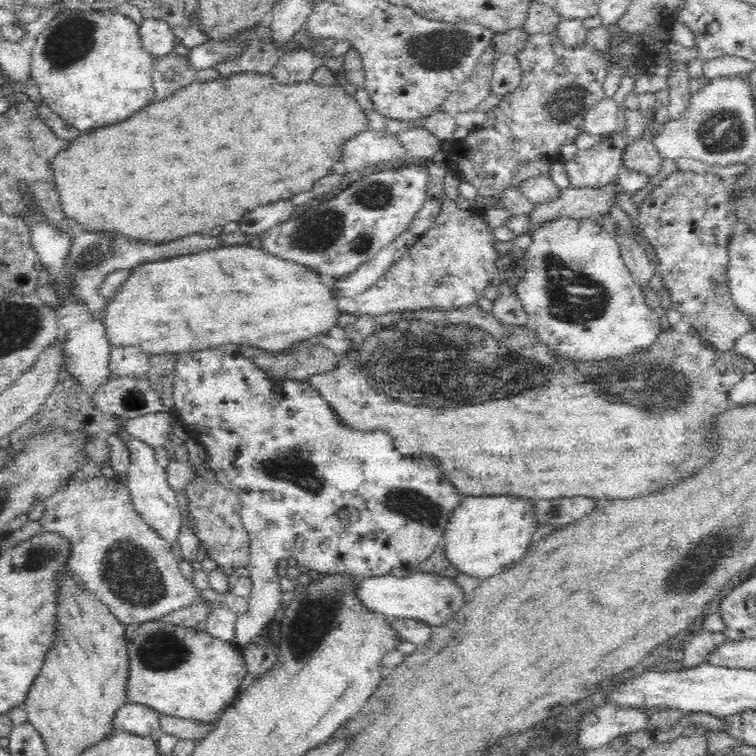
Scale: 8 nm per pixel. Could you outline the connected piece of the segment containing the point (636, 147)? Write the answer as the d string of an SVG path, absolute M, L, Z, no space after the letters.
M635 140L630 142L627 148L626 156L624 156L624 164L632 170L637 170L649 176L651 179L656 176L664 164L665 158L660 155L660 151L652 143L652 140Z

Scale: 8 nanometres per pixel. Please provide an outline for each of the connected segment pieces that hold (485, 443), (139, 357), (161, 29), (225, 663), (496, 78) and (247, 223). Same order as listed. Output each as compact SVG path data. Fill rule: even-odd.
M478 305L470 309L457 309L448 311L416 311L408 313L391 313L387 318L375 317L370 326L366 326L368 337L360 338L356 343L356 334L352 334L354 343L350 346L349 354L340 360L338 367L326 373L315 374L307 377L316 389L324 395L324 399L334 407L336 413L348 422L348 426L356 426L362 430L372 428L388 428L392 434L396 434L396 446L402 454L417 455L418 452L428 452L440 462L440 470L444 470L456 488L469 496L484 495L520 495L533 500L554 498L572 498L572 496L588 496L588 498L638 498L648 496L658 490L672 488L694 474L698 474L702 468L706 468L718 454L720 454L720 442L716 434L716 416L738 406L730 398L731 390L727 390L722 384L722 374L717 368L717 357L714 348L708 346L699 335L693 336L693 332L680 334L676 330L665 329L656 344L648 353L639 353L630 358L616 361L601 361L600 363L580 364L554 361L547 346L538 342L536 333L529 327L516 327L502 323L494 314L484 312Z
M114 345L109 360L110 376L146 376L152 368L152 356L145 352L140 345Z
M146 18L140 24L143 47L156 59L162 58L176 47L176 36L167 22Z
M158 619L129 625L125 633L130 655L128 702L146 705L160 714L216 724L248 676L242 649L193 626Z
M502 53L496 66L490 84L491 93L497 96L504 96L513 92L520 86L524 69L520 65L520 59L515 54Z
M278 200L278 202L258 206L258 208L250 210L238 222L238 226L243 233L252 236L270 230L273 226L289 220L293 217L294 210L296 210L296 205L292 200Z

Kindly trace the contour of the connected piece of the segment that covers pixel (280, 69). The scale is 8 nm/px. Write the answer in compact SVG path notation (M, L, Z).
M299 48L286 53L270 73L283 83L307 81L314 71L325 62L326 55L320 49Z

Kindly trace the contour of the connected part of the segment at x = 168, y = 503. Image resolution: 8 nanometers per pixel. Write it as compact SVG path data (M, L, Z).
M122 430L120 433L129 443L130 468L125 475L135 509L138 514L160 535L169 545L178 544L182 532L183 516L177 501L176 491L168 484L167 470L161 466L154 448L136 440Z

